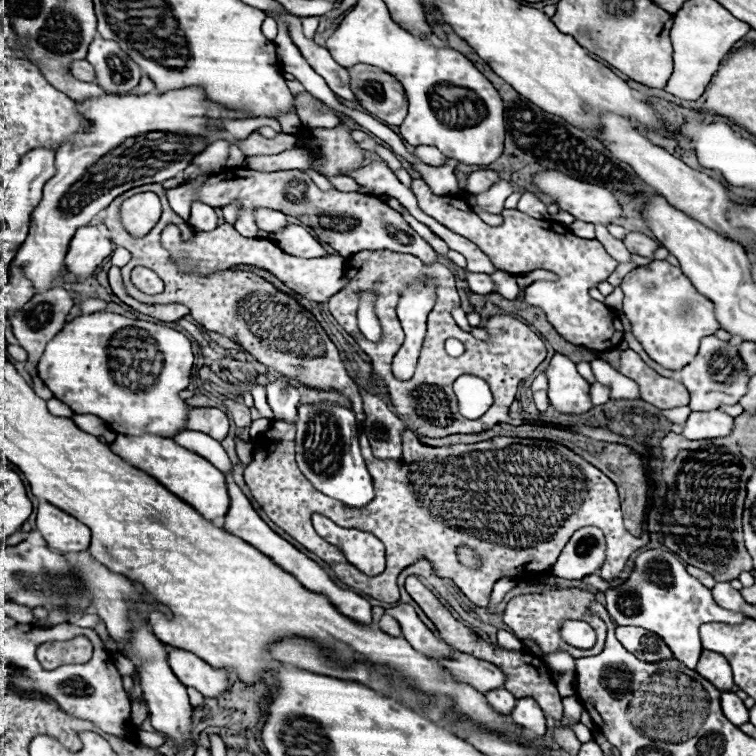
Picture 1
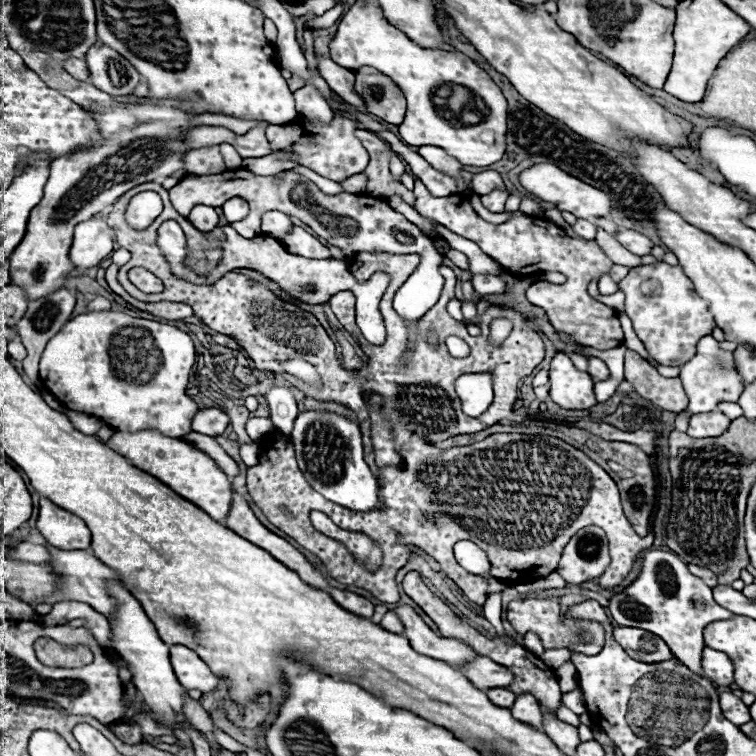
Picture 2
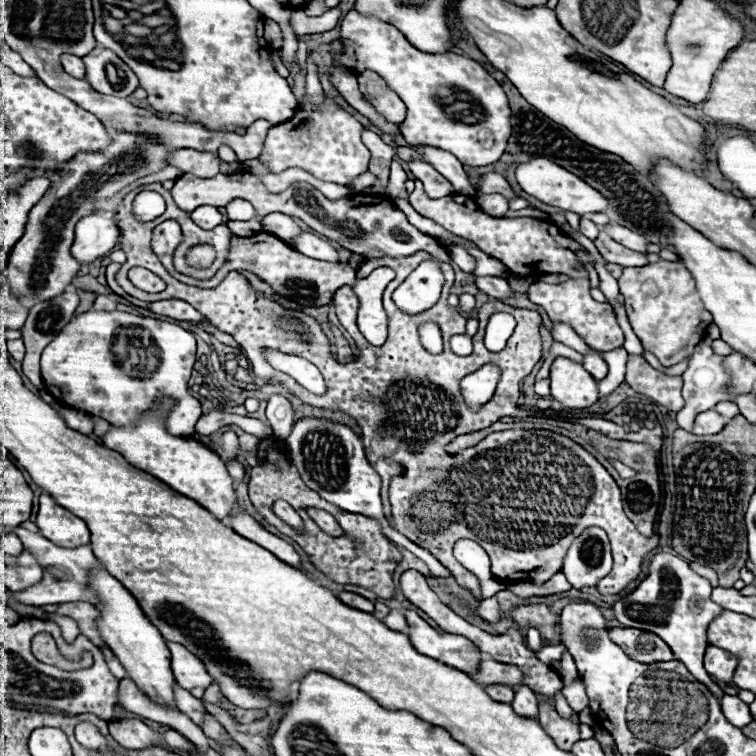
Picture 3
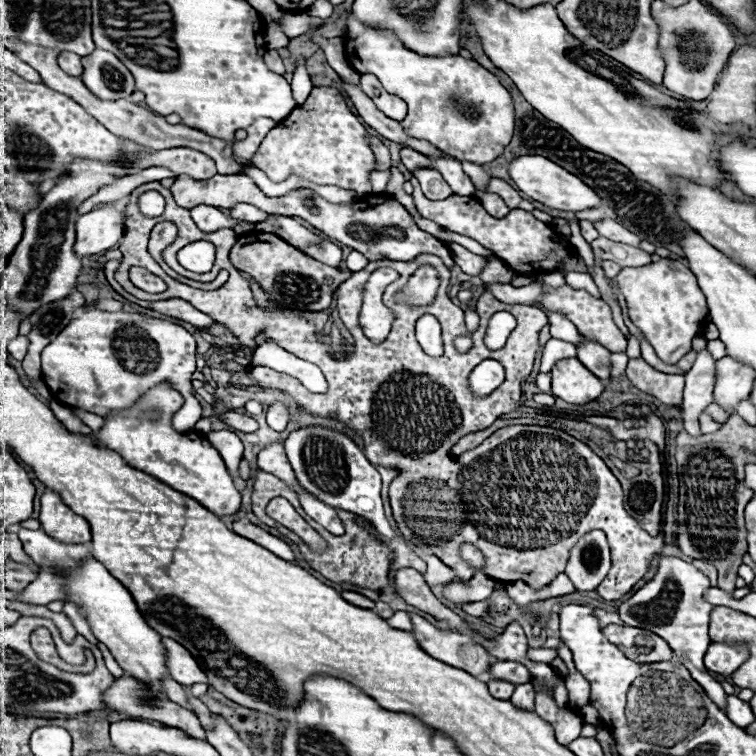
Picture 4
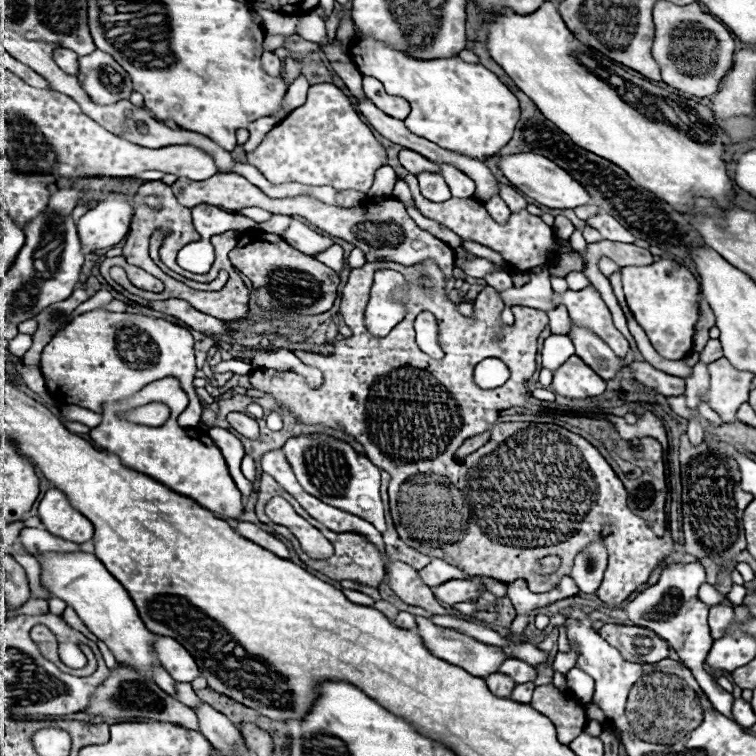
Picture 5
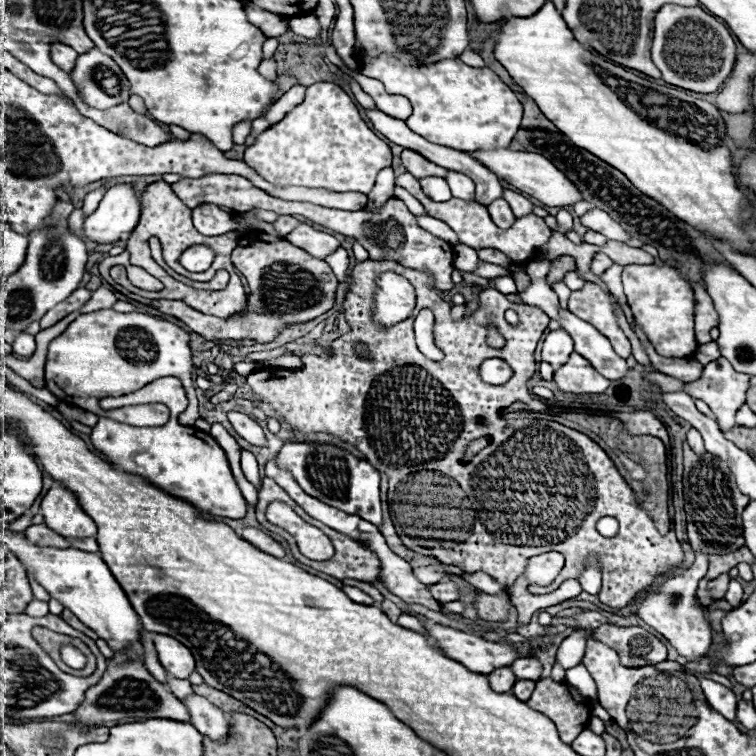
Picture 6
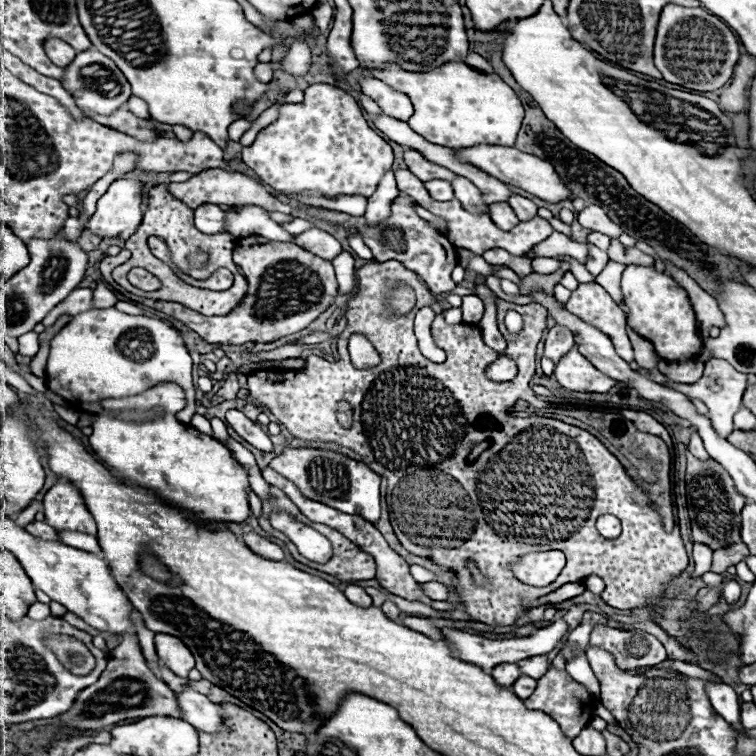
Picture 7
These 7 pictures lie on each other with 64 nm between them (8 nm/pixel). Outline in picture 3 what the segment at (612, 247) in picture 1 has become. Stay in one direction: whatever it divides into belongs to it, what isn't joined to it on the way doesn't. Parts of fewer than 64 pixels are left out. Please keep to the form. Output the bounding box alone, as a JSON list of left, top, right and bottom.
[596,232,648,266]

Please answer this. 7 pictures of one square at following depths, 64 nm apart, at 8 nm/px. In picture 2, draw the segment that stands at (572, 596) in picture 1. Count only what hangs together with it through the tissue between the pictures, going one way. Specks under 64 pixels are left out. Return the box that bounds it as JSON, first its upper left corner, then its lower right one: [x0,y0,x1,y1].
[507,600,605,655]

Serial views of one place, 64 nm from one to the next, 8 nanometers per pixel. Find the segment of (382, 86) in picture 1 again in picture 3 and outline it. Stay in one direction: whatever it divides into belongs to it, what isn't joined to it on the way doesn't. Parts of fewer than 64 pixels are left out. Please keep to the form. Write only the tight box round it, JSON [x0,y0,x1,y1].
[358,72,406,124]

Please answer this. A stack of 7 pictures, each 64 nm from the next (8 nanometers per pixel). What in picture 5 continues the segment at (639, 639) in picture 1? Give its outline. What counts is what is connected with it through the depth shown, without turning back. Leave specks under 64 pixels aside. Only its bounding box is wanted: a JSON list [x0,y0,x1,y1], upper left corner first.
[598,624,668,664]

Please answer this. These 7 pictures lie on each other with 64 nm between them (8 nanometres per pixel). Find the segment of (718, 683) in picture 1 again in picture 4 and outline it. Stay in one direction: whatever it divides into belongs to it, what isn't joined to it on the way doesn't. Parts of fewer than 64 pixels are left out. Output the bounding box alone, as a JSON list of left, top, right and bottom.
[706,642,750,678]

